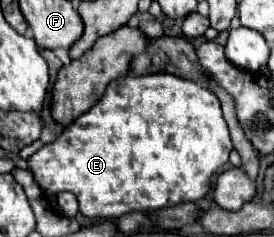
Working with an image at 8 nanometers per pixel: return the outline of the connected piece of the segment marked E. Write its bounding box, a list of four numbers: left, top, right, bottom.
[26,73,234,219]

